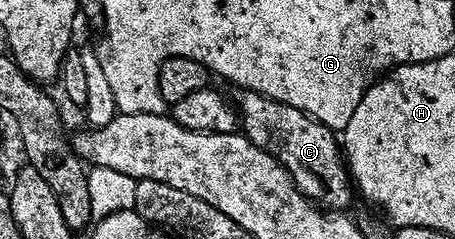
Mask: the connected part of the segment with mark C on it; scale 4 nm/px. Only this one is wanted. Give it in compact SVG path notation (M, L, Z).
M241 91L236 94L235 105L239 110L239 125L245 137L255 147L267 151L291 175L295 187L304 197L314 203L320 203L326 210L341 211L349 201L349 189L351 190L351 178L348 168L343 164L343 149L335 138L334 130L329 129L323 123L319 123L314 117L307 116L303 111L291 107L287 103L279 103L275 99L265 97L261 93Z

